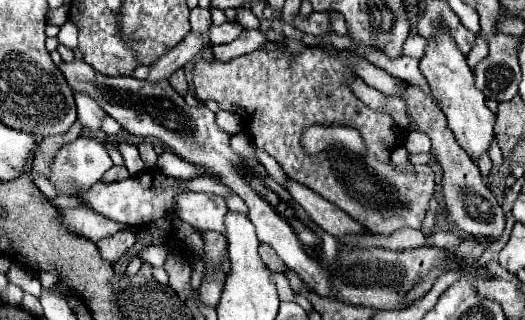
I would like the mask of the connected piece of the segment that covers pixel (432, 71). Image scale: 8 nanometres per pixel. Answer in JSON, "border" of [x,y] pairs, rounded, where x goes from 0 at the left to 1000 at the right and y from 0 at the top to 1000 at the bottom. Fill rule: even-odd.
{"border":[[[842,91],[834,109],[827,109],[811,147],[811,166],[800,191],[800,222],[811,241],[823,303],[846,347],[853,372],[853,397],[861,403],[872,453],[899,491],[914,497],[922,478],[930,478],[930,459],[941,434],[941,378],[945,359],[926,334],[922,297],[903,266],[903,228],[888,203],[888,178],[869,147],[865,122],[853,109],[850,91]]]}

